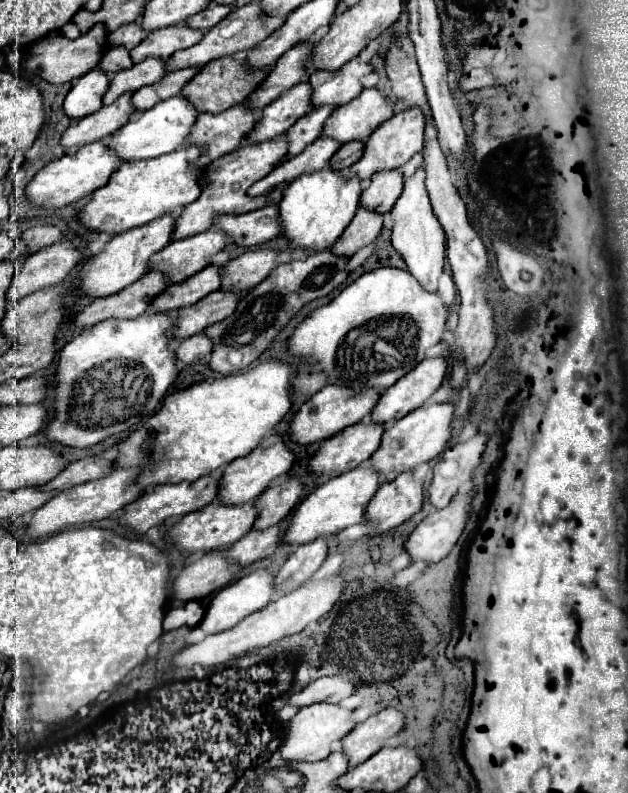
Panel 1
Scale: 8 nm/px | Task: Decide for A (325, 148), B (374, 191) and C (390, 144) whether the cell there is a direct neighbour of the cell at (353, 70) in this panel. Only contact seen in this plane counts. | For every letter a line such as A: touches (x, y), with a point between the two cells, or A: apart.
A: apart
B: apart
C: apart

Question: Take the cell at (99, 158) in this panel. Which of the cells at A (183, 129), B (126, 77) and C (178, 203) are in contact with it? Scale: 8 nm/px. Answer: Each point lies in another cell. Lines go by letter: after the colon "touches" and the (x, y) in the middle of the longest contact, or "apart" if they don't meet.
A: touches (113, 150)
B: apart
C: touches (109, 179)

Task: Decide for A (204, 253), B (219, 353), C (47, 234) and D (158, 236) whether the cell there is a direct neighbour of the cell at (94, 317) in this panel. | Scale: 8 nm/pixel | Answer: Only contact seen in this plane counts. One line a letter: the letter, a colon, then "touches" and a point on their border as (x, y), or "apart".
A: touches (162, 272)
B: apart
C: apart
D: touches (122, 289)

